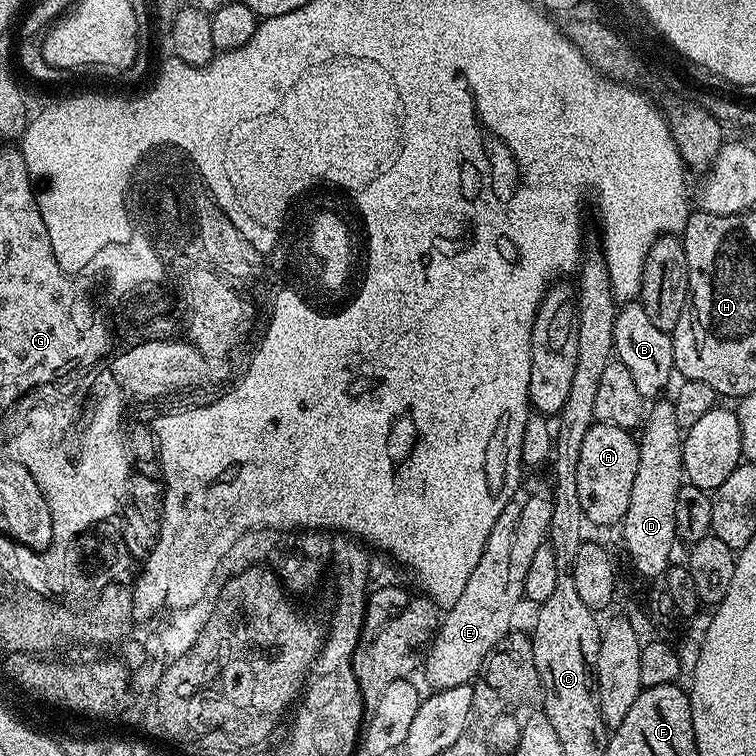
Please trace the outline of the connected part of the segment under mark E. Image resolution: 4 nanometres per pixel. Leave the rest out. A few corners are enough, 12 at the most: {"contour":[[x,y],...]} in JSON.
{"contour":[[525,479],[430,641],[433,689],[472,684],[513,631],[552,485]]}

